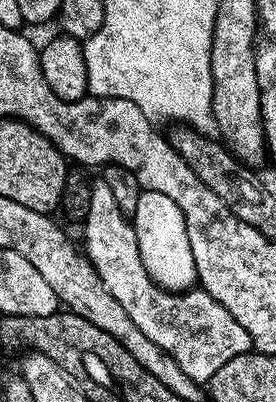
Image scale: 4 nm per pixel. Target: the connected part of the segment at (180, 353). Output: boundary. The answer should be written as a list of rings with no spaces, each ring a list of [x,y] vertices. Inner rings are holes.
[[[97,181],[97,184],[89,191],[89,212],[85,215],[85,245],[83,244],[84,254],[87,256],[94,269],[99,273],[107,293],[119,301],[123,307],[123,313],[131,317],[135,329],[147,337],[163,353],[167,353],[183,369],[183,373],[198,385],[208,384],[211,377],[215,377],[222,365],[227,365],[231,357],[245,355],[253,346],[251,337],[219,301],[215,301],[206,291],[200,289],[186,289],[180,293],[175,291],[164,291],[157,286],[157,282],[143,269],[143,257],[139,257],[139,245],[135,241],[135,229],[130,216],[125,215],[115,202],[115,193],[104,181]]]

